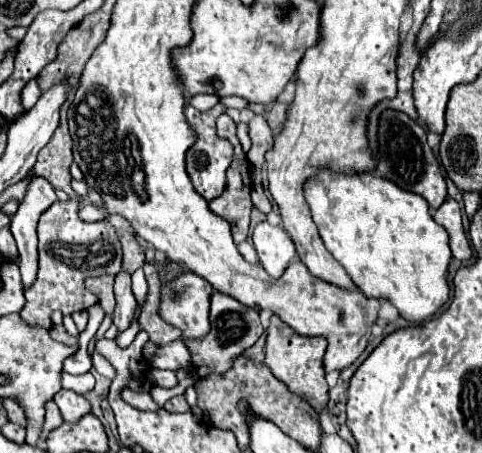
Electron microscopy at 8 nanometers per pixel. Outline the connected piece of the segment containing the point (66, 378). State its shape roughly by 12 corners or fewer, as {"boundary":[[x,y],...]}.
{"boundary":[[62,373],[61,386],[76,393],[87,393],[95,385],[91,373]]}

